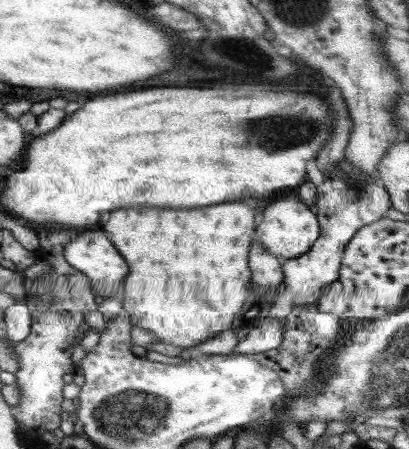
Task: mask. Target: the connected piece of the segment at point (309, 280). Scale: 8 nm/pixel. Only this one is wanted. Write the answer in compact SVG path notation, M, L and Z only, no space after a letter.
M345 156L336 162L332 171L324 174L323 183L316 187L316 205L319 238L309 252L282 263L283 283L287 285L287 292L295 307L318 304L322 288L338 280L343 253L355 233L367 224L381 220L392 206L390 196L381 182L362 173Z

